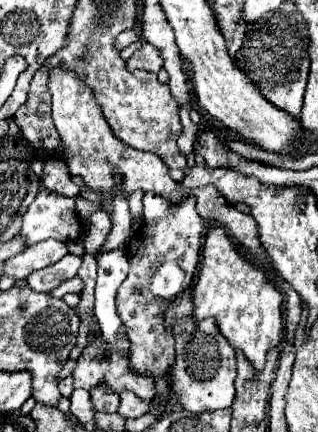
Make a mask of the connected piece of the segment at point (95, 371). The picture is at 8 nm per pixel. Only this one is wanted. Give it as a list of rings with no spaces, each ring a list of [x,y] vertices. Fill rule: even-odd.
[[[94,326],[94,330],[88,334],[88,344],[82,350],[82,356],[76,362],[76,368],[72,372],[74,388],[90,390],[94,386],[104,384],[104,386],[112,388],[112,392],[130,390],[144,402],[152,402],[152,398],[156,396],[154,378],[150,374],[136,374],[136,370],[128,370],[128,346],[130,346],[130,342],[128,342],[128,336],[124,334],[124,326],[120,326],[120,338],[116,338],[116,346],[108,346],[108,342],[104,342],[104,338],[100,338],[100,328]],[[106,354],[110,354],[110,360],[106,358]]]

